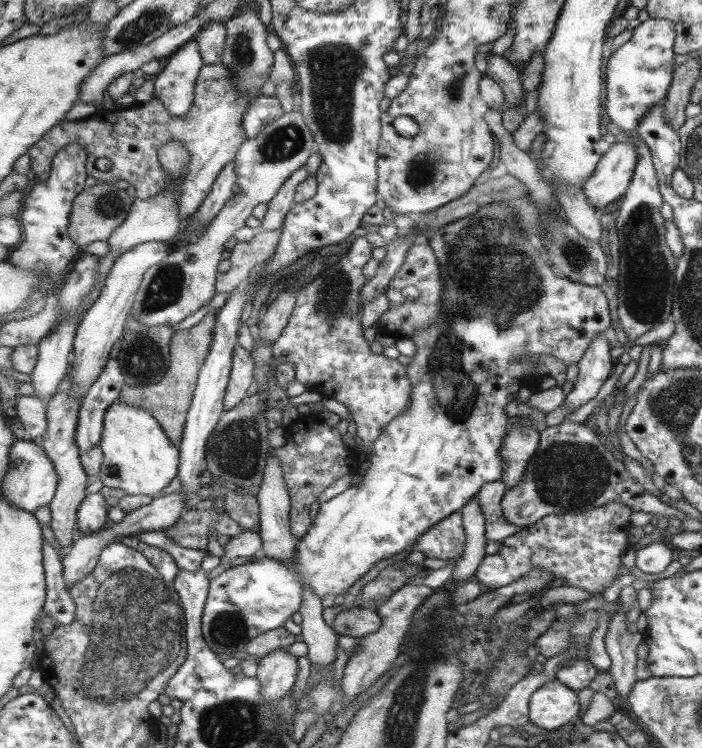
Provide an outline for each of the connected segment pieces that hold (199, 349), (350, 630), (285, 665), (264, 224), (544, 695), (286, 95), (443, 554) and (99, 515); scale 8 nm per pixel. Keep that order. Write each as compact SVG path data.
M206 313L206 316L196 326L176 331L169 346L170 364L169 374L164 375L159 383L147 387L125 387L121 390L117 401L134 405L139 409L146 409L161 423L166 436L170 440L180 443L189 408L193 402L194 391L197 390L197 380L200 378L201 368L205 364L206 356L210 354L210 345L214 338L214 327L217 326L218 316Z
M354 607L336 614L333 625L339 635L360 638L377 631L382 623L376 611Z
M285 647L266 654L258 662L256 677L261 681L262 696L276 704L276 700L288 695L294 686L298 672L297 658Z
M307 166L299 168L290 175L290 178L284 182L278 194L268 203L266 215L261 220L261 226L258 230L278 230L283 227L284 219L290 209L295 204L294 194L298 185L302 184L311 176Z
M554 678L532 693L529 710L530 722L544 730L558 730L578 714L578 693Z
M285 49L274 52L275 62L269 80L276 85L275 96L281 101L282 110L290 113L297 109L297 96L292 94L292 85L296 82L293 62Z
M458 512L434 525L417 541L416 550L425 558L449 560L462 556L466 542L463 519Z
M88 492L77 513L78 532L85 537L105 528L109 525L109 510L110 507L100 492Z

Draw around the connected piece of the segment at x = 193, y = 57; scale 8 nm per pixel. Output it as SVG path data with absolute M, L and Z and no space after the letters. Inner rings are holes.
M190 42L178 49L170 58L165 60L163 70L158 74L155 83L154 98L162 100L166 110L172 116L184 116L193 107L195 98L197 79L201 69L205 67L204 58L201 57L201 50L198 49L196 42Z

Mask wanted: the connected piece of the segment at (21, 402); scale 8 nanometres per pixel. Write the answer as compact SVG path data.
M18 395L16 412L25 430L31 434L33 440L38 441L46 434L48 428L47 402L40 400L36 395Z

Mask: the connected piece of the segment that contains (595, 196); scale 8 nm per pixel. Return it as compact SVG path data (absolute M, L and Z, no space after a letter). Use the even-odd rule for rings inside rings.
M619 138L602 157L594 174L584 183L583 191L590 206L609 210L610 204L629 190L638 164L638 152L631 143Z

